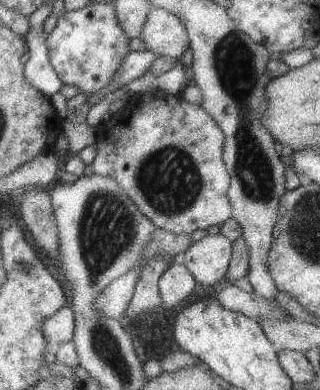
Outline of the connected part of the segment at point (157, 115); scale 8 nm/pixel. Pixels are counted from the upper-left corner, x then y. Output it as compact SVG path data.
M152 88L130 98L126 108L118 110L104 121L108 131L98 139L97 155L89 170L112 177L125 190L141 213L158 228L174 234L192 234L197 229L221 226L234 216L229 199L232 178L227 169L224 149L224 131L202 105L188 102L183 93L165 93Z

